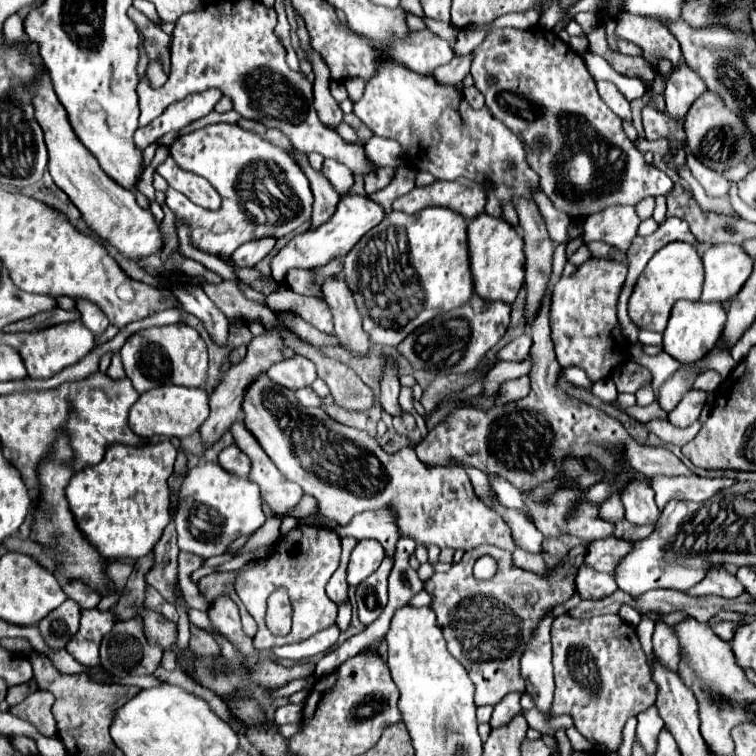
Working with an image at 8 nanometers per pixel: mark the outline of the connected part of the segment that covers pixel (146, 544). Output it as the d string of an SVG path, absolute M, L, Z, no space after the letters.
M162 441L158 445L122 445L112 443L106 447L104 459L98 465L86 467L72 475L66 487L66 499L78 523L78 529L90 539L90 543L102 553L106 559L140 559L148 555L156 541L160 539L164 527L170 521L168 505L170 505L170 491L168 491L168 477L174 471L176 461L176 447L170 441Z

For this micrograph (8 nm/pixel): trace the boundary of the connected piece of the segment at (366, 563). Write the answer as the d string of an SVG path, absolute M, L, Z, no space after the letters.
M376 539L358 541L348 563L348 583L352 587L362 583L362 579L366 579L370 573L374 573L380 567L382 559L384 559L384 551Z

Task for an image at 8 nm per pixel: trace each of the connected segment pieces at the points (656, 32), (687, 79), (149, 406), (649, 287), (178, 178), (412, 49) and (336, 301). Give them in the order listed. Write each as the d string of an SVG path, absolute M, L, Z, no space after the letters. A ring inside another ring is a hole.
M622 12L616 19L614 35L622 41L630 41L642 49L642 57L652 69L658 69L660 59L670 59L672 65L680 61L680 45L674 35L658 20ZM636 31L636 33L628 33Z
M682 63L666 83L666 109L670 111L670 115L674 115L674 119L682 119L694 99L698 99L698 95L702 95L704 91L706 85L700 75L694 73L686 63Z
M156 387L140 395L140 399L130 409L130 429L140 437L166 435L166 437L188 437L200 429L200 425L208 419L208 393L202 387Z
M674 241L662 247L662 251L654 255L654 259L646 265L646 271L638 277L628 301L628 313L640 329L652 329L656 333L662 333L666 329L674 303L680 299L698 301L702 293L702 283L704 283L704 271L696 247L690 243Z
M168 155L164 163L160 163L156 167L156 171L168 181L170 187L182 191L186 197L190 197L194 203L198 203L204 209L210 211L218 211L222 205L222 199L218 195L218 191L214 191L214 187L210 183L206 183L204 177L194 175L190 171L184 171L182 167L176 165L176 161Z
M430 29L414 31L410 35L410 43L398 43L398 47L390 47L386 55L394 55L398 63L406 63L412 71L432 75L432 71L444 63L450 63L454 53L448 41L440 39Z
M338 275L336 279L326 279L322 291L324 301L330 305L330 311L334 315L334 333L340 337L346 349L354 353L366 353L370 349L370 339L362 329L362 315L356 309L352 291L346 285L344 277Z

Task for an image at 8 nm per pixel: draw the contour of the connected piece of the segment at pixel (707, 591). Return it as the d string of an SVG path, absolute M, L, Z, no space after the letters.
M722 565L712 567L706 577L688 591L690 595L718 595L718 597L738 597L740 593L744 593L742 583L730 575Z

